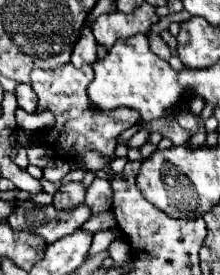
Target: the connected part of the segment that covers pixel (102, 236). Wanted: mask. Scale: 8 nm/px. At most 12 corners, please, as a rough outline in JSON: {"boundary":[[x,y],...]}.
{"boundary":[[112,231],[94,233],[88,257],[108,249],[116,235]]}

